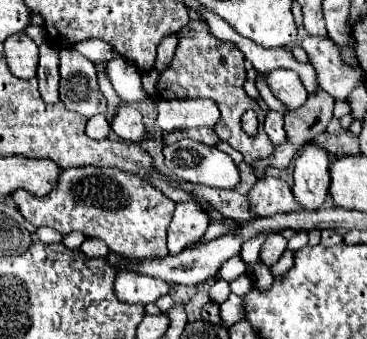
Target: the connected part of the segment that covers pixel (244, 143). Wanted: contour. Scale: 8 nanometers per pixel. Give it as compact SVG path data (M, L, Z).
M192 19L184 29L178 31L178 47L174 59L166 71L160 73L158 79L158 95L162 99L212 99L220 109L220 119L214 125L214 131L220 141L230 143L236 151L244 155L244 161L252 165L258 159L268 159L274 155L274 145L270 143L268 135L258 127L256 137L248 137L240 127L240 117L244 111L254 109L258 121L262 123L266 113L258 107L254 99L250 99L244 91L246 83L246 69L244 69L244 53L228 41L216 39L206 21Z

